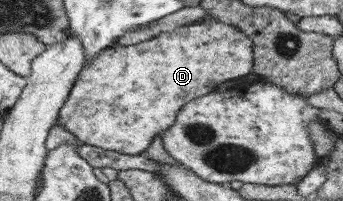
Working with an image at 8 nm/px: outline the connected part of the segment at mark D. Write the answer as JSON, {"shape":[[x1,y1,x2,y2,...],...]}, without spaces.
{"shape":[[207,18,191,23,190,25,174,28,170,32,160,32,157,36,144,42,138,42,138,44,128,46,116,45,102,50,98,56,94,56,86,66,83,66,82,70,78,73,72,88,69,90,67,99,58,112,57,122,65,130,74,134,75,138,83,144,90,144,90,146,97,146,104,151,109,150,130,156,145,154,145,150,148,148,153,137,155,135,162,135,174,123,176,113,182,108,182,104,186,104,186,102,192,100,192,98,196,98,196,96,202,96,202,94,208,94,208,92,214,91,216,86,225,80,240,78,240,76,244,77,251,70,252,40,231,25,218,23]]}

